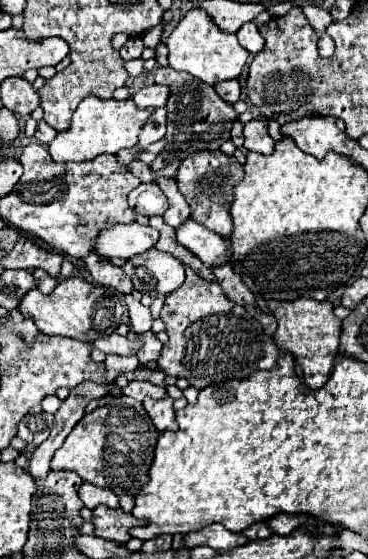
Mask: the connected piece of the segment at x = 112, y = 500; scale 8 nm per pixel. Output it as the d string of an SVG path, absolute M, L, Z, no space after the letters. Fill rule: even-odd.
M87 482L79 488L79 498L83 500L83 504L85 504L89 510L97 508L99 504L105 504L107 508L112 509L119 508L119 499L111 490L107 490L107 488L97 488L97 486L87 484Z

